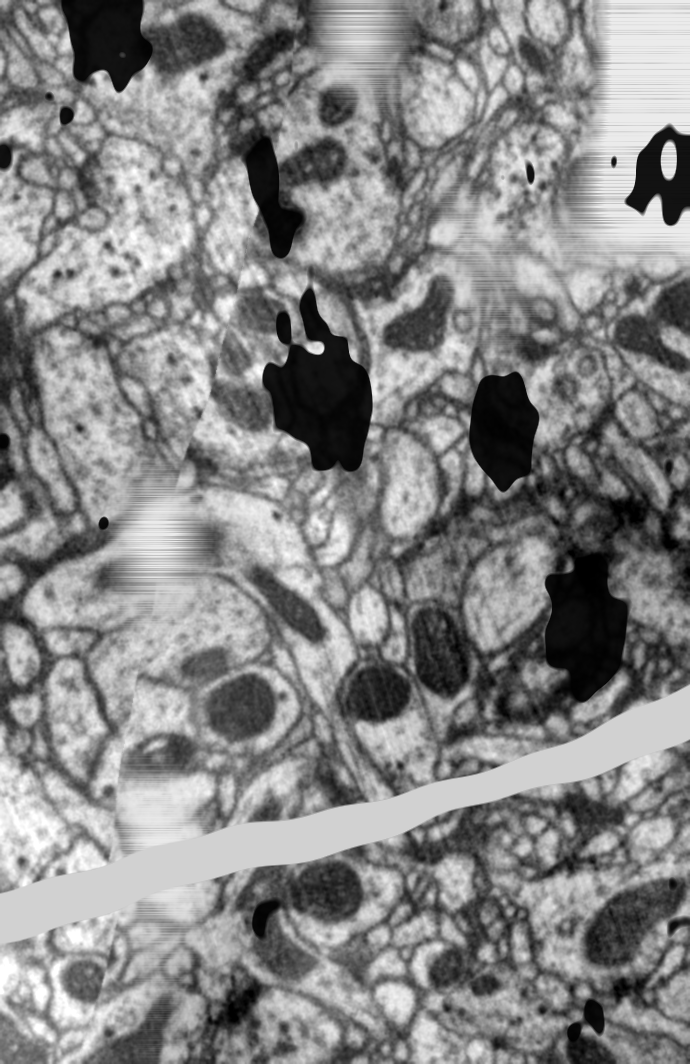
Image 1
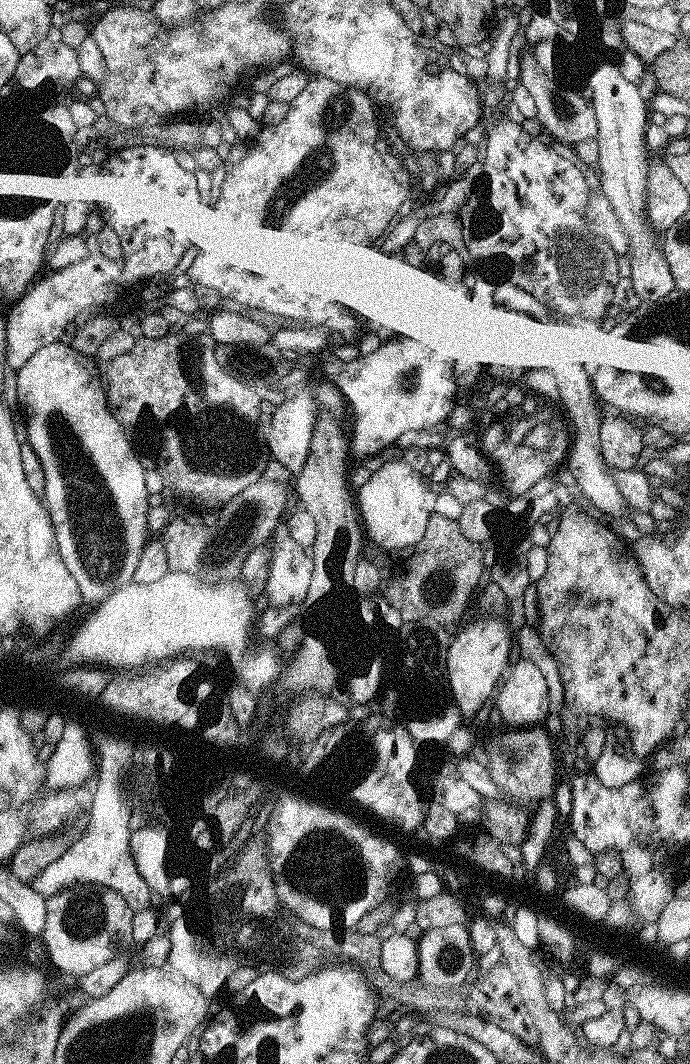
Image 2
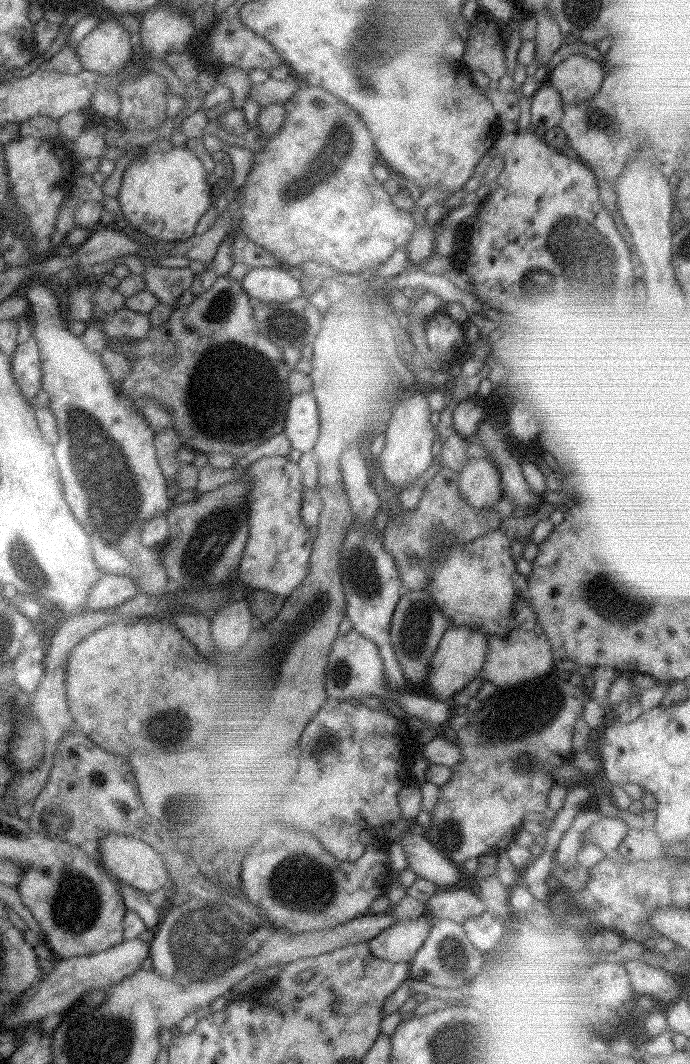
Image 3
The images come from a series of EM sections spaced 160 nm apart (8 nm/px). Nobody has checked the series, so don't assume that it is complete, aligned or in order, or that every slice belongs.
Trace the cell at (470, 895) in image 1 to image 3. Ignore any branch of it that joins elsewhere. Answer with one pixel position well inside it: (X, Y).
(481, 808)

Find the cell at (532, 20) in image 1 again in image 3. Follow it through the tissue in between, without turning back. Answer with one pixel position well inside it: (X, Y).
(578, 80)

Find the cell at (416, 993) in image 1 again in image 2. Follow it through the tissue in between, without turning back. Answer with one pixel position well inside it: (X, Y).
(399, 958)

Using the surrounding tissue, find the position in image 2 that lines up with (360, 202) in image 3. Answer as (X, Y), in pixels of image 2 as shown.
(354, 187)

